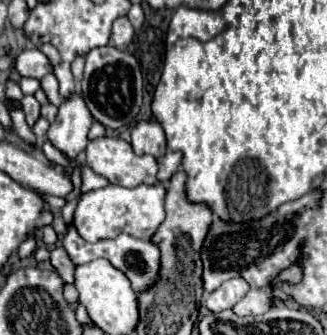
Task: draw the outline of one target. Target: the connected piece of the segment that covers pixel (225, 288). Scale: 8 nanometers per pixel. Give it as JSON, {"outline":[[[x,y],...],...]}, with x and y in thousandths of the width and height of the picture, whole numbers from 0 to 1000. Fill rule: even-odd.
{"outline":[[[740,827],[685,839],[654,875],[642,875],[630,887],[630,916],[648,934],[673,934],[685,922],[709,922],[758,875],[758,863],[765,863],[765,851],[752,839],[740,839]]]}

